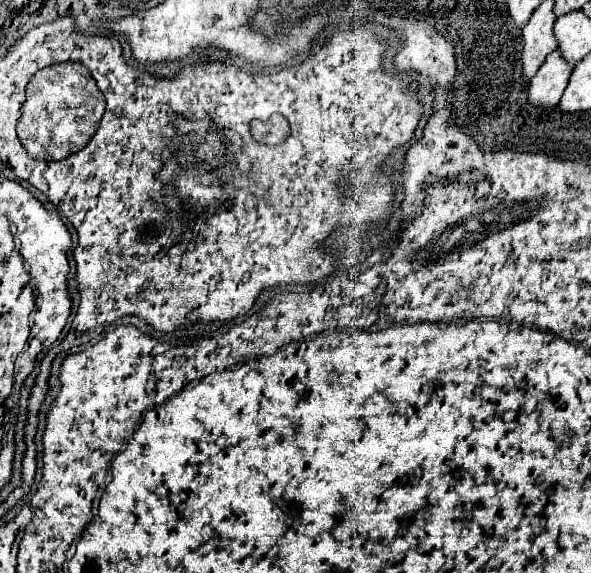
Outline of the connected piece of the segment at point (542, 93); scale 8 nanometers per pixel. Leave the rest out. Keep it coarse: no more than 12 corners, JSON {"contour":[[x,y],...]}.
{"contour":[[553,50],[531,78],[529,102],[557,106],[571,76]]}

